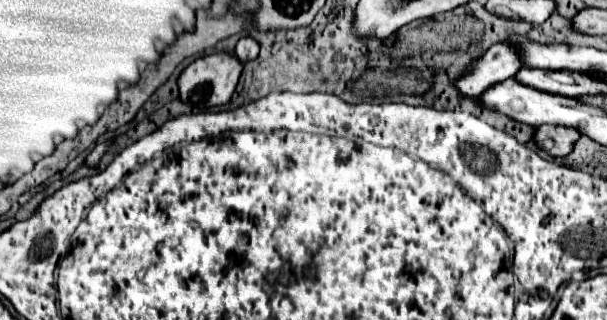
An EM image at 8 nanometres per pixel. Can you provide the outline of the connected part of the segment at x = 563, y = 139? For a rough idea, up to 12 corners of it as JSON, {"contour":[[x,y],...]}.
{"contour":[[540,125],[534,143],[552,157],[566,157],[578,131]]}

